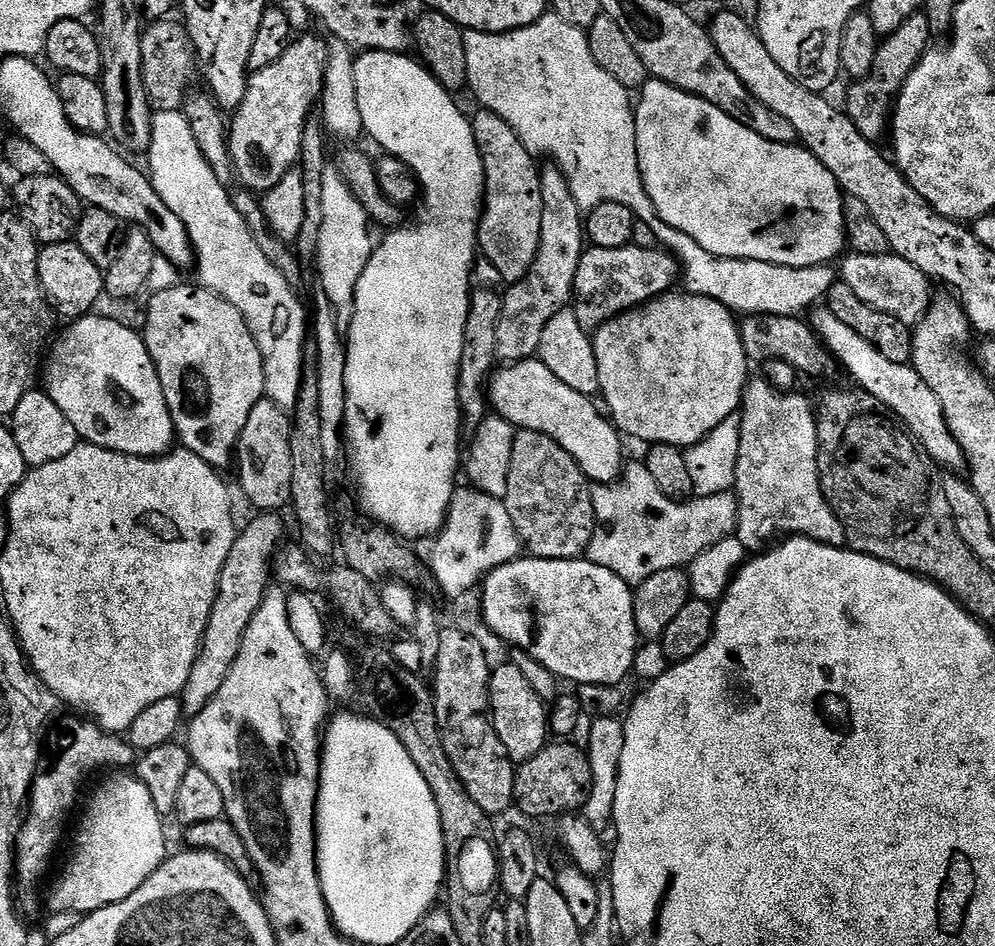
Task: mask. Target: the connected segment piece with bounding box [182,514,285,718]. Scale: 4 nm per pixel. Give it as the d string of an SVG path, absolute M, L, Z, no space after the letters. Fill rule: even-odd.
M256 514L256 517L241 530L240 537L236 541L233 539L229 543L228 555L223 557L220 565L218 583L214 588L212 613L204 631L204 638L200 641L200 653L190 670L190 678L186 682L182 693L185 717L196 716L216 697L218 690L222 690L222 682L227 678L228 672L232 669L232 663L234 663L236 656L240 653L246 630L250 626L254 614L262 606L264 594L270 587L270 565L273 561L273 555L285 539L285 537L283 538L284 524L278 517L279 515L276 514Z

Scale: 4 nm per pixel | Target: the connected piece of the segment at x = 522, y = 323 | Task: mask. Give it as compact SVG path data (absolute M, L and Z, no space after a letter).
M555 166L545 167L540 174L540 186L542 188L542 228L538 254L534 258L534 266L518 283L511 285L503 293L504 305L499 320L496 324L496 356L504 359L504 362L515 362L535 357L540 351L540 339L542 330L554 314L565 311L573 303L576 290L576 275L580 265L580 256L586 251L586 228L582 223L582 210L574 202L574 198L568 189L568 180L565 179L560 169Z

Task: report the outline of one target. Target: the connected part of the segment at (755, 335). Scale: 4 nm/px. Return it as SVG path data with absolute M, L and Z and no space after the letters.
M744 316L741 319L738 336L740 332L740 349L743 355L747 356L749 361L765 362L768 360L778 359L779 362L789 363L795 372L801 377L809 376L812 380L824 380L827 376L832 376L838 372L838 361L827 348L824 347L819 336L816 335L811 323L795 316Z

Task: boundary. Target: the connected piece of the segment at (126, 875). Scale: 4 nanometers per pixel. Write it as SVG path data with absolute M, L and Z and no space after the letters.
M112 774L105 784L100 784L96 788L96 793L88 800L88 809L84 812L84 817L80 820L80 825L76 828L76 837L72 840L72 853L68 856L68 861L64 864L64 869L60 872L60 877L56 880L56 885L52 888L52 893L47 893L46 904L48 900L49 909L52 912L79 912L87 914L90 912L97 912L99 908L105 908L111 904L117 904L126 899L130 894L134 894L134 890L138 890L138 886L142 886L150 879L153 874L164 863L166 857L169 855L170 849L168 844L164 841L164 824L165 821L160 815L160 811L154 806L154 798L150 798L150 790L146 790L146 786L140 780L139 775L136 774Z

